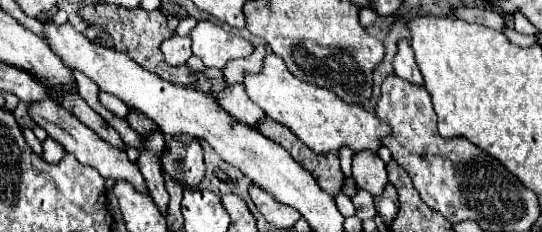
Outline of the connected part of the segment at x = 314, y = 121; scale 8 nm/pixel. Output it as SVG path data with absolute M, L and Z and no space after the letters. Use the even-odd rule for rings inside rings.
M272 51L266 53L262 69L258 73L246 73L242 83L248 97L252 97L252 101L260 109L264 109L268 117L286 125L316 153L338 151L342 145L348 145L354 153L362 149L378 151L378 147L382 145L380 139L390 135L390 127L382 123L374 113L368 113L360 105L342 101L334 91L328 91L314 83L300 81L286 69L284 61Z

